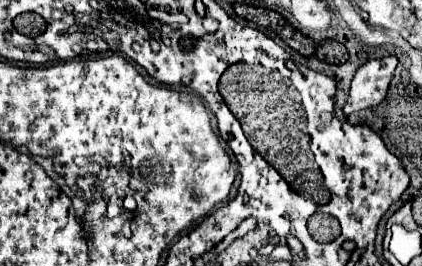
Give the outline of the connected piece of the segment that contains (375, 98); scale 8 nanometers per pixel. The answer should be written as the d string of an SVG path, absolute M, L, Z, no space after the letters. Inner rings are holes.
M388 56L382 60L370 60L364 66L360 66L354 74L350 96L344 106L344 114L378 106L386 98L388 84L392 80L396 64L398 64L398 58Z

